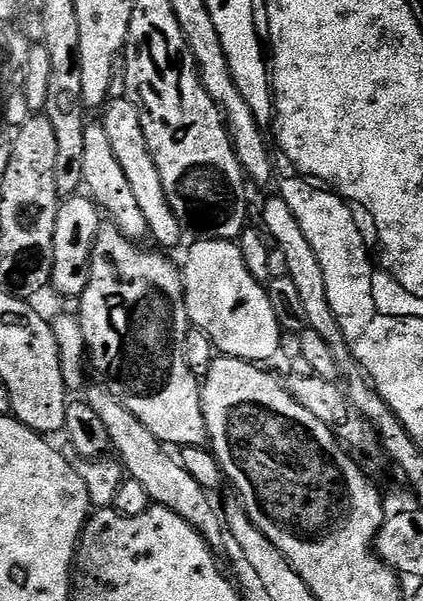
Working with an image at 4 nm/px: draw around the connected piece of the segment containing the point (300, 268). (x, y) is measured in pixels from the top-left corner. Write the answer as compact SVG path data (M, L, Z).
M274 194L274 197L263 206L262 224L265 235L277 248L284 250L284 259L288 262L286 275L292 278L292 282L296 282L296 290L304 306L307 328L316 330L316 334L320 334L320 338L324 338L324 342L332 346L332 354L339 358L345 357L348 345L340 330L340 322L336 322L336 314L332 314L332 306L328 302L328 286L324 286L324 270L320 270L320 258L316 258L316 250L312 250L308 238L304 238L304 230L300 230L300 222L296 222L292 206L288 206L288 202L284 202L280 194Z

